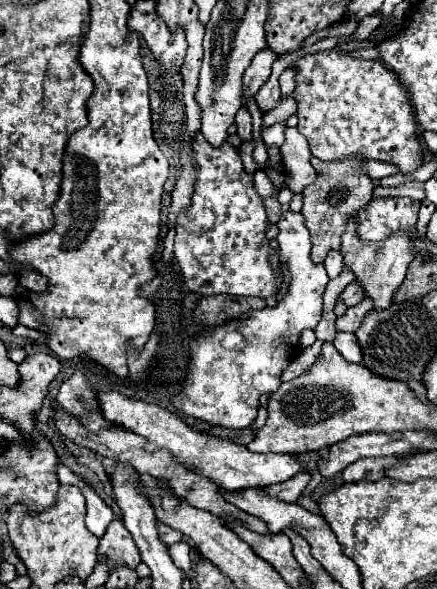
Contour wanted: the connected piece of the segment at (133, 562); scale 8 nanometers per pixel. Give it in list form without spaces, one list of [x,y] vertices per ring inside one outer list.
[[[113,519],[101,537],[99,543],[99,557],[107,557],[109,571],[119,565],[129,565],[135,569],[141,561],[141,553],[135,545],[133,535],[127,531],[125,523],[119,519]]]

